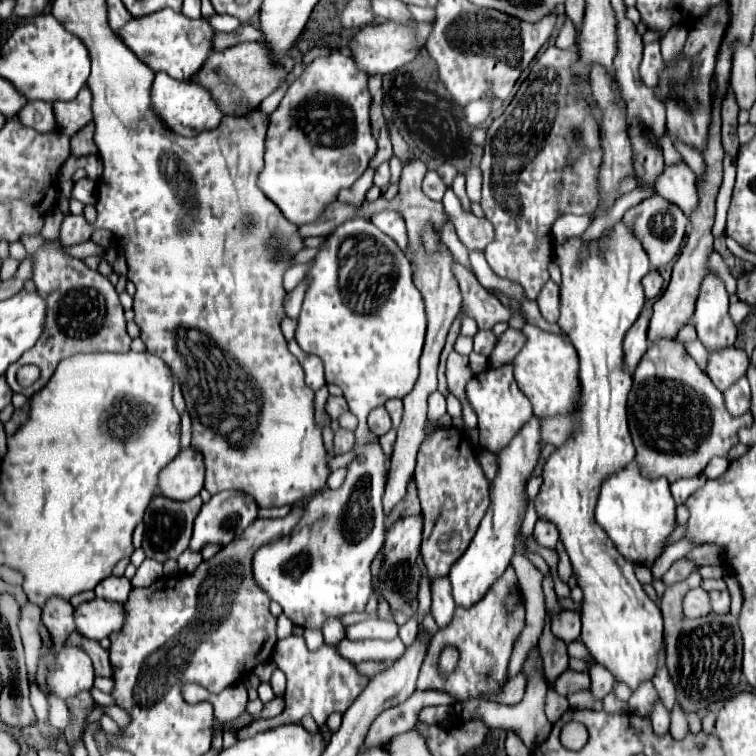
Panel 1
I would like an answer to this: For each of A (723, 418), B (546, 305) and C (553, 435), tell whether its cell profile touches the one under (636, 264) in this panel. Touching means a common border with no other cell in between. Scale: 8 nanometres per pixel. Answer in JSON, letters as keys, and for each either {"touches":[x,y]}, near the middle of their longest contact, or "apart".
{"A":{"touches":[627,420]},"B":{"touches":[559,303]},"C":{"touches":[568,439]}}

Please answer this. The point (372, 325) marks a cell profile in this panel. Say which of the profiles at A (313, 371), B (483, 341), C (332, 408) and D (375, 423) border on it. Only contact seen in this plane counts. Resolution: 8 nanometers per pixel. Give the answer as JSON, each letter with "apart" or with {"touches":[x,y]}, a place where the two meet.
{"A":{"touches":[316,356]},"B":"apart","C":{"touches":[346,402]},"D":{"touches":[375,407]}}

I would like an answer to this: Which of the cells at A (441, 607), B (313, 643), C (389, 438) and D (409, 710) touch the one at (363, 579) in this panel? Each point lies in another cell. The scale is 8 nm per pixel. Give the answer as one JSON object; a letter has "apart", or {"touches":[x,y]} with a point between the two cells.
{"A":"apart","B":{"touches":[313,628]},"C":{"touches":[382,449]},"D":"apart"}

